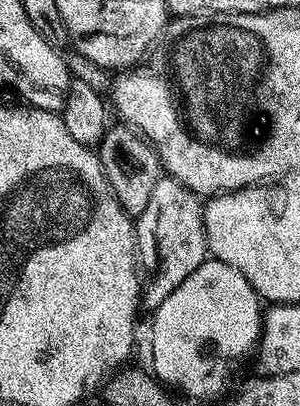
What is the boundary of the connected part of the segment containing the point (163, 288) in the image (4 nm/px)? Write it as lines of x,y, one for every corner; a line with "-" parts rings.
163,177
151,192
147,209
136,220
138,240
153,247
153,272
143,287
143,303
146,308
158,307
182,281
207,258
205,246
205,208
195,192
175,178

